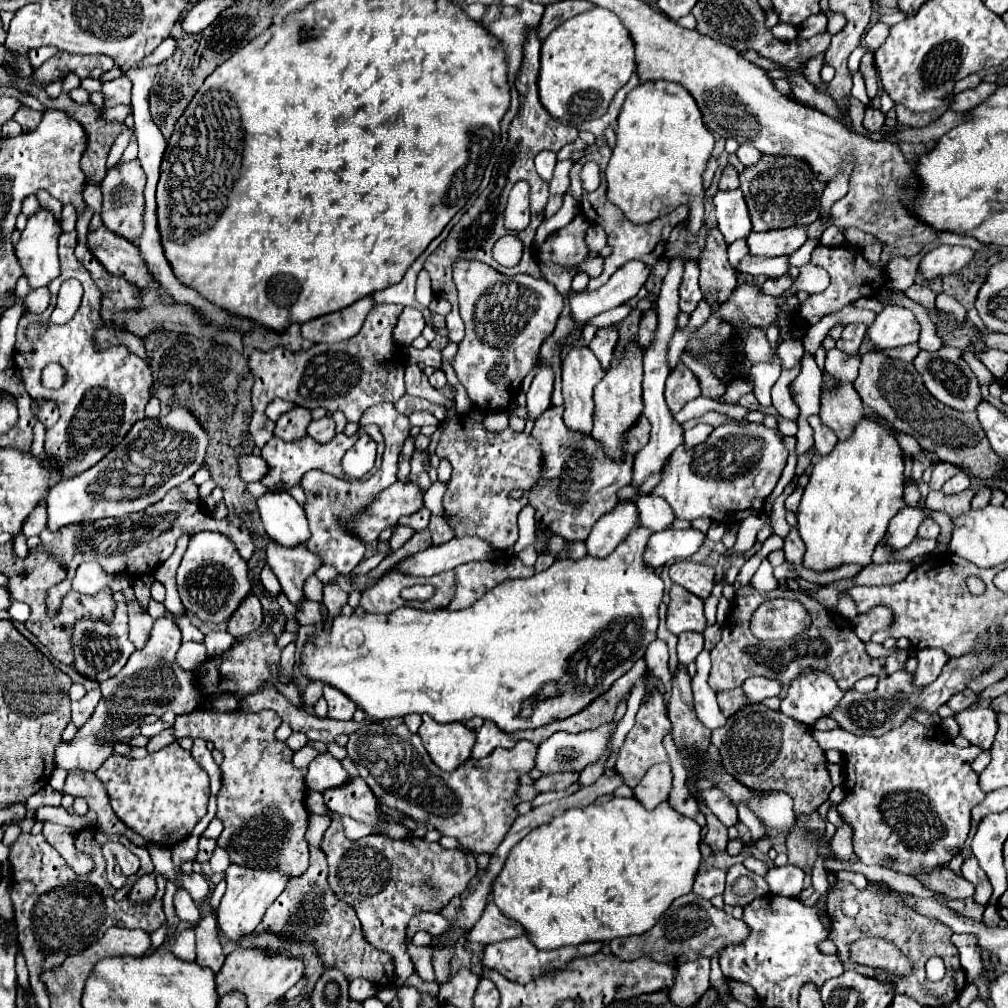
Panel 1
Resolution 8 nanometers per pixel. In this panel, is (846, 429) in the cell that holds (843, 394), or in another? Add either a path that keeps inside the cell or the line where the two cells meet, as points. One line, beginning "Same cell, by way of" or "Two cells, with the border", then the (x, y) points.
Same cell, by way of (851, 411)

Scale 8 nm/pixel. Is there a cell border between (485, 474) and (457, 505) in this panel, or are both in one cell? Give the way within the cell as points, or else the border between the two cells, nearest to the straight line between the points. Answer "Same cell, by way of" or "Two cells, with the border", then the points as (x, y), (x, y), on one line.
Same cell, by way of (475, 496)

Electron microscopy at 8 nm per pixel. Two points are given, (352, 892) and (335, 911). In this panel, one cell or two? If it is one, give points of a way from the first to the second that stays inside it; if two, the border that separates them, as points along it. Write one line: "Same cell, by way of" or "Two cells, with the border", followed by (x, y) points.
Two cells, with the border (321, 848), (326, 856), (329, 867), (327, 876), (329, 886), (341, 902), (353, 907), (364, 930), (364, 937), (374, 947), (377, 947)

